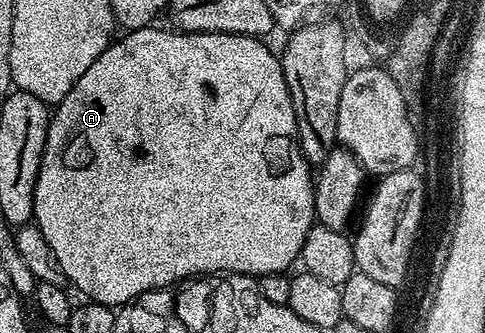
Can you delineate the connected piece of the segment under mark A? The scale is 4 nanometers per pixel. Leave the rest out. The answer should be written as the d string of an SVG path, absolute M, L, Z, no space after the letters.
M150 25L122 34L122 39L120 36L110 43L95 65L75 81L71 93L52 112L35 181L32 222L43 233L51 253L55 253L58 272L64 278L66 275L86 300L114 309L132 303L143 293L169 289L194 277L222 273L260 277L288 272L288 267L298 262L303 241L315 225L315 175L297 146L295 109L278 52L255 35L168 30L160 31L157 25Z

